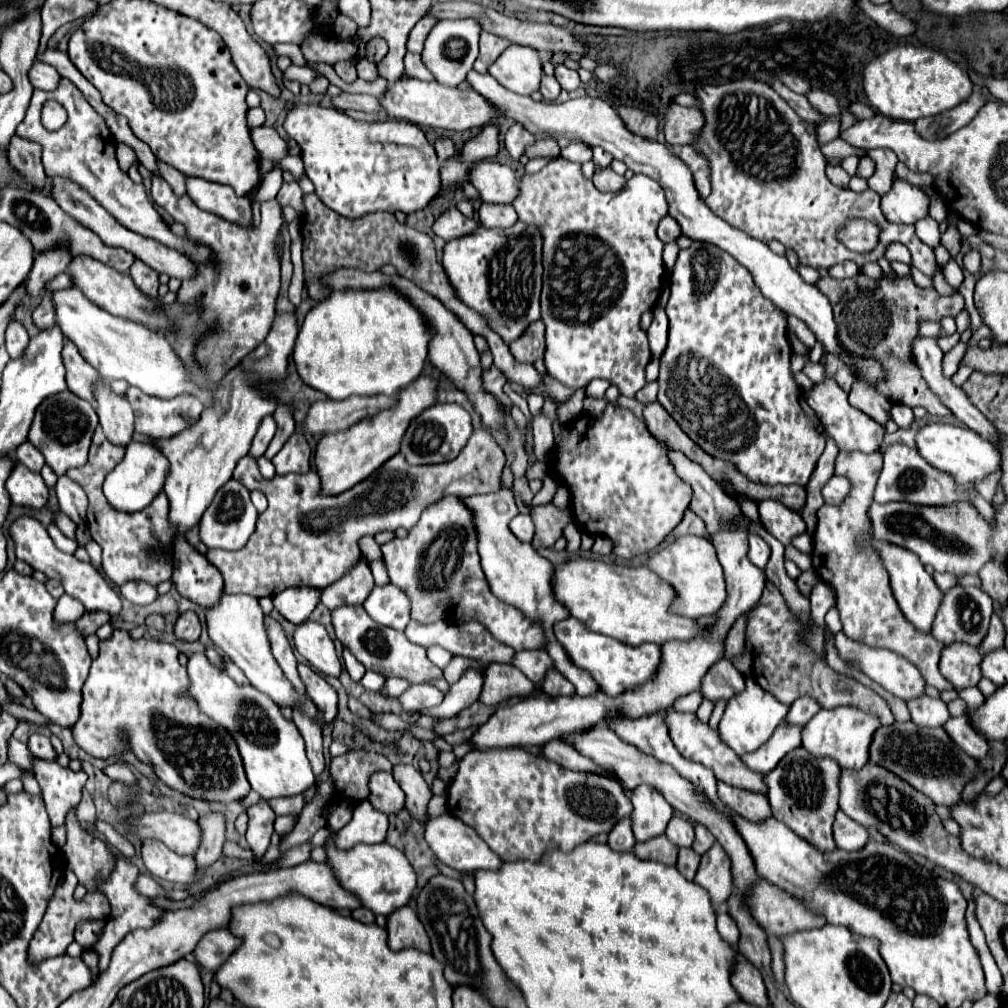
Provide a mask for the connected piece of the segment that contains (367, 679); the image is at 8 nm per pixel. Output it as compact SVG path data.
M366 671L366 675L360 679L360 683L366 687L366 689L372 689L372 691L378 691L382 685L384 685L384 677L376 671Z

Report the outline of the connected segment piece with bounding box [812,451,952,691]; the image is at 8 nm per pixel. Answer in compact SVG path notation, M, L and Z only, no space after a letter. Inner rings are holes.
M878 451L838 453L835 475L848 477L852 481L852 491L844 503L824 505L818 509L818 527L816 527L812 563L816 573L820 577L826 577L826 583L830 583L836 589L836 605L840 611L840 621L844 625L844 633L850 639L856 639L858 643L864 643L868 647L890 649L898 655L904 655L918 669L922 669L922 675L928 685L936 687L938 691L952 689L948 679L944 679L942 673L938 671L940 651L944 645L936 643L936 637L932 637L932 633L924 635L922 631L916 631L916 627L912 627L908 619L904 619L904 613L900 611L900 607L892 597L888 575L882 573L882 565L876 561L876 553L866 545L866 539L870 535L870 519L866 511L874 501L872 493L880 467L882 467L882 455ZM856 541L862 541L864 545L862 551L856 547Z

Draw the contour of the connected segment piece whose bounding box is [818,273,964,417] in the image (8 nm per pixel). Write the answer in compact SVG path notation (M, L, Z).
M858 273L850 279L834 279L826 275L818 281L818 289L828 297L834 309L838 339L844 351L848 351L848 355L872 355L872 359L880 359L880 363L884 363L888 379L884 379L884 383L870 385L882 391L882 395L892 403L924 407L930 415L944 417L942 403L932 391L928 391L916 359L912 357L912 343L920 337L918 329L922 321L940 321L945 316L956 317L964 309L962 295L954 293L950 297L942 297L934 289L920 289L912 277L896 275L890 279L888 275L882 275L880 279L872 279L864 273Z

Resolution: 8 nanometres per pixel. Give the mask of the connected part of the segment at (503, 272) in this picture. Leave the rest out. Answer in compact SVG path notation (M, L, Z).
M522 221L508 229L480 227L466 237L448 241L442 265L456 297L480 313L504 343L516 341L532 321L540 319L542 237L536 227Z

